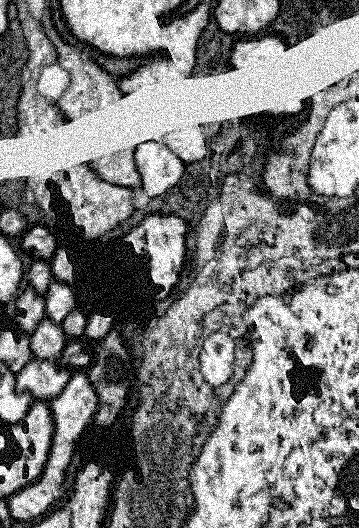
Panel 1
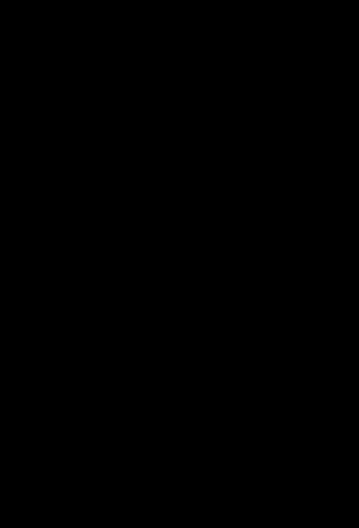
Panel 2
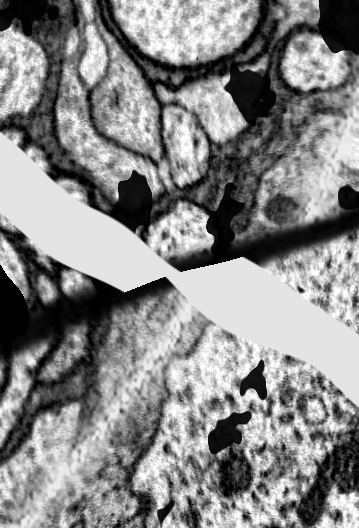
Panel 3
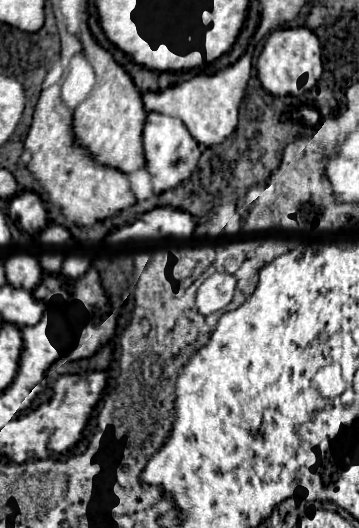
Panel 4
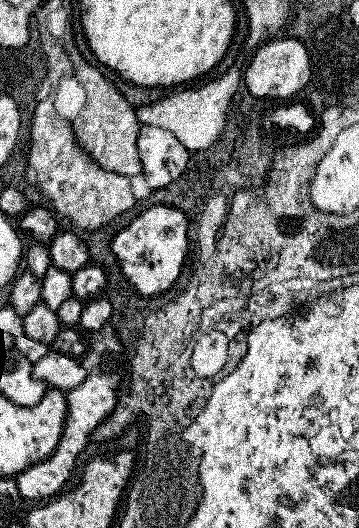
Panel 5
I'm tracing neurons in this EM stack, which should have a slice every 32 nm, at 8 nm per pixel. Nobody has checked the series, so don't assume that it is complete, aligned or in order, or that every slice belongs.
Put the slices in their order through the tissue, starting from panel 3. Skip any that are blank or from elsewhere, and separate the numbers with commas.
3, 4, 5, 1

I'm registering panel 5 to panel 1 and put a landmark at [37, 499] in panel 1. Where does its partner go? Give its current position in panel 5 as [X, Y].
[47, 479]

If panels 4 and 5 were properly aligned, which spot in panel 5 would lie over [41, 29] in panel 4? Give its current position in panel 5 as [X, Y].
[25, 46]

